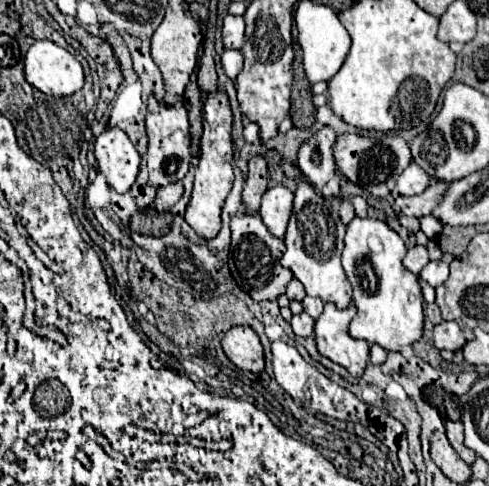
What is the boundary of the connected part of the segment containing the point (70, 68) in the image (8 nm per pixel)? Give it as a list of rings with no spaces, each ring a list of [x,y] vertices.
[[[35,41],[25,55],[25,79],[51,97],[73,95],[83,87],[81,63],[53,41]]]

